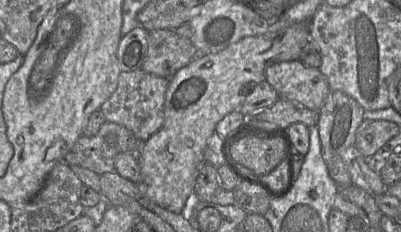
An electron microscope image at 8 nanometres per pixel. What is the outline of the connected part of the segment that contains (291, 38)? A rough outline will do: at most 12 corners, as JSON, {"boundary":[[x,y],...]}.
{"boundary":[[309,22],[198,55],[170,78],[136,152],[145,193],[181,214],[217,123],[298,60]]}

